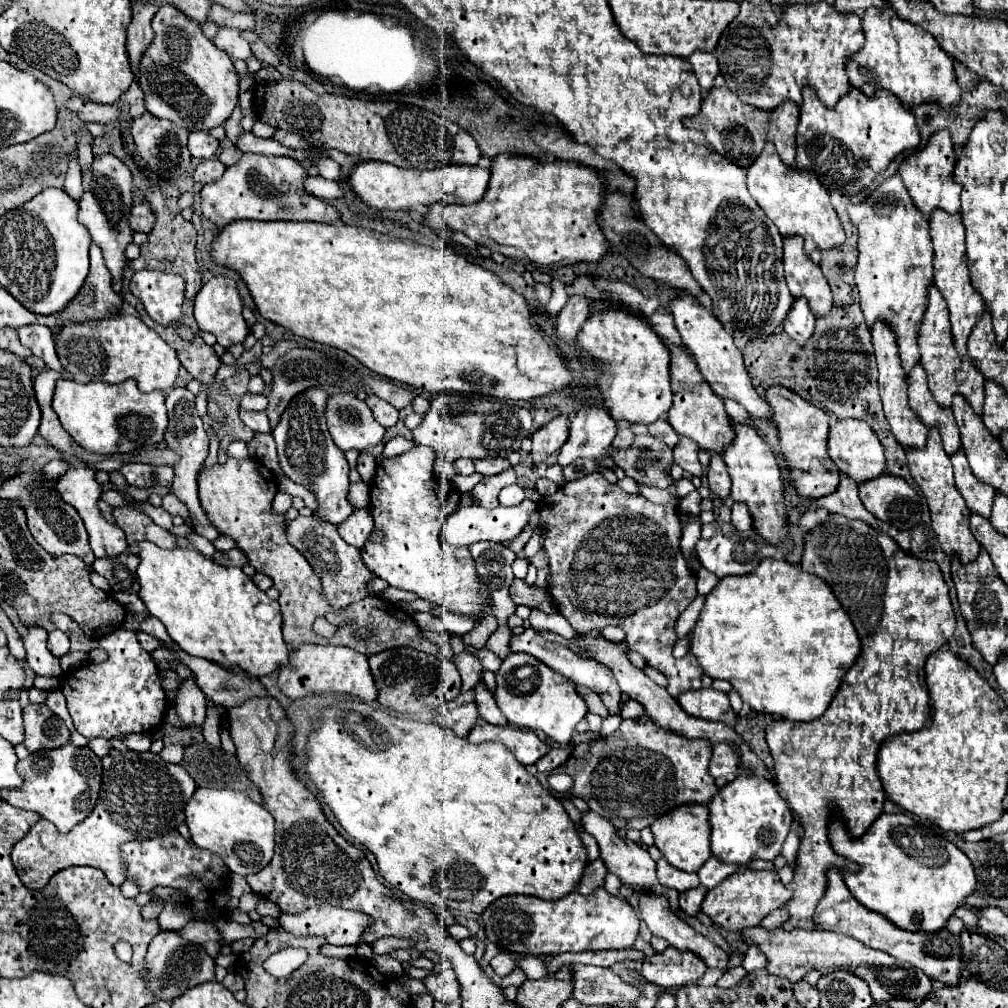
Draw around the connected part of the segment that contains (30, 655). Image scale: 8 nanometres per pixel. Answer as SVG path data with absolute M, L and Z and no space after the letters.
M28 626L26 634L20 636L26 648L26 664L40 676L60 676L60 660L46 648L46 636L48 632L40 626Z

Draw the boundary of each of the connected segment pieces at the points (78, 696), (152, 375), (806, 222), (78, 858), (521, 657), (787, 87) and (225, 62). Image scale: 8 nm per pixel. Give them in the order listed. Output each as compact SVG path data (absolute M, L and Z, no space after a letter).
M120 628L120 630L100 638L100 648L108 650L106 662L102 662L102 664L88 662L64 676L62 692L66 696L68 712L74 720L76 730L86 738L100 736L100 738L110 740L110 738L122 738L128 734L148 734L148 732L154 732L156 728L160 728L160 724L164 720L164 710L166 710L166 694L160 684L158 668L156 668L152 656L146 650L142 650L140 642L136 640L136 632Z
M114 316L108 320L68 324L54 334L54 342L62 366L74 376L74 382L80 384L120 384L134 378L142 392L164 392L172 388L180 368L176 352L136 316Z
M760 156L748 168L748 190L784 238L804 238L804 250L808 256L814 250L830 250L844 244L846 234L830 204L828 190L818 180L790 180L790 168L776 156Z
M112 750L110 756L102 760L102 790L94 812L74 826L68 834L62 834L48 820L38 820L30 832L14 844L10 858L22 880L30 890L40 890L48 880L70 866L92 866L106 874L110 884L120 886L124 876L124 866L120 860L120 844L162 836L178 828L184 822L184 806L196 790L192 778L178 764L166 764L158 754L152 752L118 752Z
M508 654L496 672L494 698L504 718L514 728L542 730L558 744L568 744L576 724L588 714L586 702L576 694L574 684L528 654Z
M748 2L740 4L740 14L724 30L716 46L720 72L730 92L734 92L742 104L774 110L782 102L790 100L802 104L802 88L808 86L816 92L826 108L834 108L836 102L850 90L846 76L848 58L864 46L862 22L858 14L840 14L832 4L812 4L788 8L776 28L768 26L760 10Z
M164 4L158 8L158 12L152 18L152 30L154 30L154 42L150 44L146 56L142 56L140 62L140 86L144 90L144 102L146 110L152 112L158 118L172 120L174 124L180 124L184 128L192 130L210 130L216 126L222 126L232 110L238 106L238 74L232 66L232 60L226 52L220 52L200 30L200 24L190 22L182 12L176 12L170 4Z

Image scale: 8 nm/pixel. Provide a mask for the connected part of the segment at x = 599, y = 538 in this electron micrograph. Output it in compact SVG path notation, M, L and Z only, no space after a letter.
M592 472L588 476L582 476L574 482L568 482L564 486L560 486L554 494L550 496L542 496L538 502L538 514L540 514L540 526L544 526L544 550L550 558L550 580L548 580L548 592L554 598L554 604L558 608L558 612L572 624L572 628L576 628L580 634L590 634L592 630L602 630L604 626L612 624L612 626L620 626L626 632L624 642L628 644L628 648L632 652L638 652L644 656L644 660L660 670L666 678L668 678L668 692L676 698L676 694L686 692L686 690L700 690L702 688L702 668L696 660L696 656L688 654L688 658L676 659L672 656L672 648L676 644L676 632L674 632L674 622L676 618L686 610L686 606L696 598L696 576L692 574L692 570L688 568L682 552L680 552L680 536L682 536L682 526L680 526L680 516L678 516L678 508L674 504L652 504L642 496L636 494L628 494L624 490L620 490L616 484L610 484L600 472Z

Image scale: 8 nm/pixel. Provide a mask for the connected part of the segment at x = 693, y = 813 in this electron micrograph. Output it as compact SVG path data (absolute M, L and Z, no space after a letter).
M684 804L656 820L650 830L654 834L654 846L662 852L668 864L680 870L696 872L712 856L712 852L708 852L708 808L704 804Z

